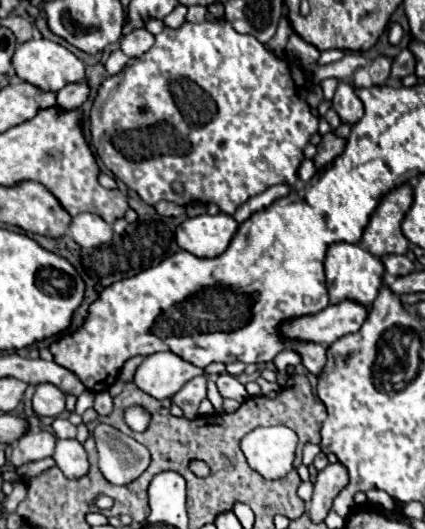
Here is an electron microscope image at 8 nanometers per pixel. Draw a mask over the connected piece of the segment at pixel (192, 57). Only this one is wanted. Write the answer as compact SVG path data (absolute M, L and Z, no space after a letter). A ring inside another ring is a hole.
M220 20L220 22L202 22L202 24L192 24L192 22L184 22L180 28L164 28L158 36L156 36L156 42L154 46L138 56L138 58L132 58L126 68L118 74L118 76L112 76L110 80L112 84L104 84L94 100L94 106L92 106L92 114L90 114L90 120L92 120L92 142L96 146L96 152L98 156L102 158L104 166L108 170L112 170L112 174L116 178L120 178L128 188L136 190L138 196L154 206L156 202L160 200L170 200L174 204L190 204L190 202L204 202L204 204L218 204L218 208L226 214L234 214L234 210L244 204L248 198L264 192L266 188L274 186L274 184L290 184L294 186L298 176L298 166L300 162L304 160L304 146L310 142L310 136L318 130L318 118L310 114L310 106L306 102L306 96L310 92L310 82L306 80L304 72L286 62L284 58L278 58L274 56L270 50L264 48L264 44L260 44L256 38L252 36L246 36L246 34L238 34L230 22L226 20ZM142 106L146 106L148 110L142 112ZM120 136L124 136L124 142L128 144L118 144ZM174 182L180 182L184 192L182 194L176 194L172 190L172 184Z

